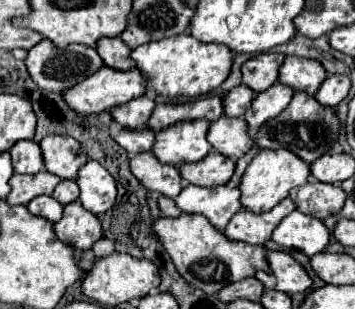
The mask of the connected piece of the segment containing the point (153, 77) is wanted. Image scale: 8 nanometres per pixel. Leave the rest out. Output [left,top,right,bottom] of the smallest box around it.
[131,34,233,98]

